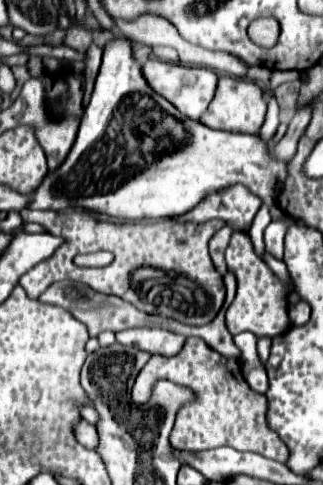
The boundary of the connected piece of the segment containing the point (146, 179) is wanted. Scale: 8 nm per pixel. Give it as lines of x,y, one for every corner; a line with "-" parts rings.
116,38
108,42
104,48
102,66
96,78
92,98
84,110
74,148
54,172
48,172
44,176
42,184
34,190
28,208
54,210
54,212
82,208
82,210
92,210
112,218
124,218
124,220
172,218
192,210
200,202
200,198
204,198
208,192
222,190
232,184
244,184
246,188
250,188
250,192
258,194
264,202
256,214
258,218
254,220
248,232
248,236
252,238
250,242
254,246
256,256
264,258
262,234
272,220
270,206
276,204
276,196
278,196
278,190
282,188
284,178
286,178
286,164
270,158
268,142
252,134
212,130
198,120
190,120
178,114
178,110
174,110
170,102
154,94
154,90
146,86
146,80
140,74
140,64
132,58
130,42
126,38

